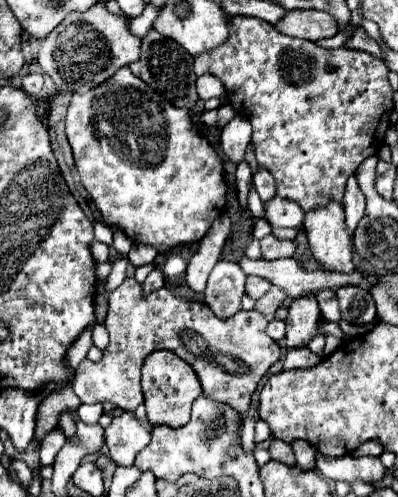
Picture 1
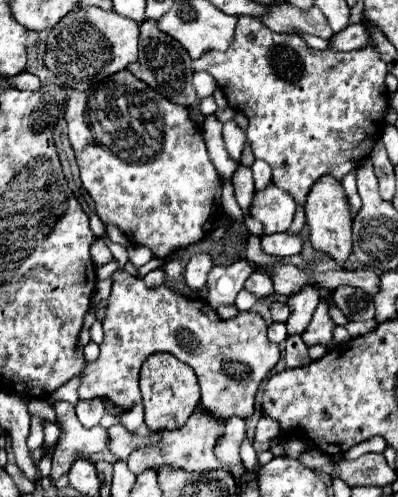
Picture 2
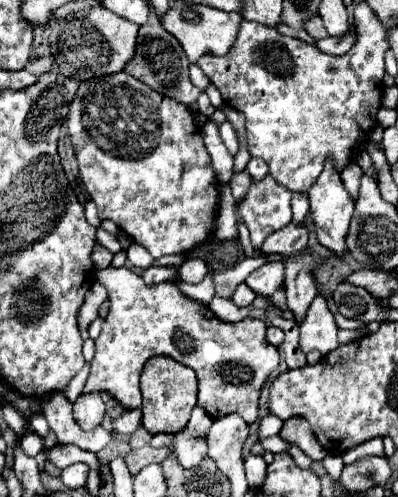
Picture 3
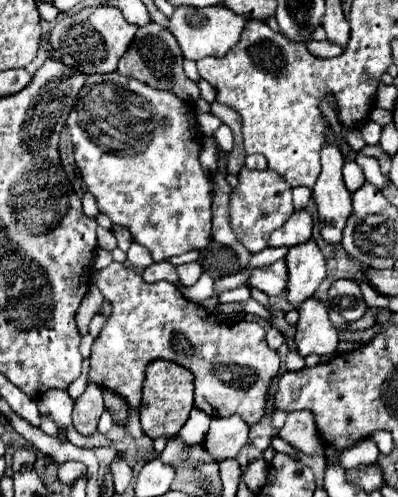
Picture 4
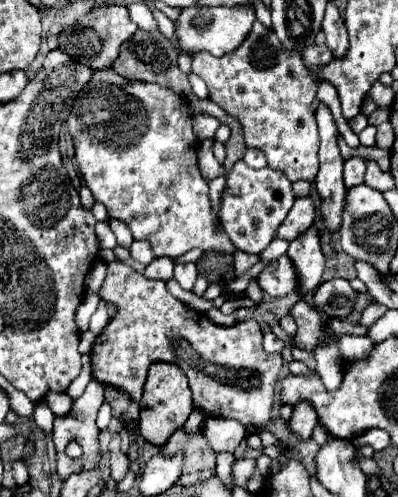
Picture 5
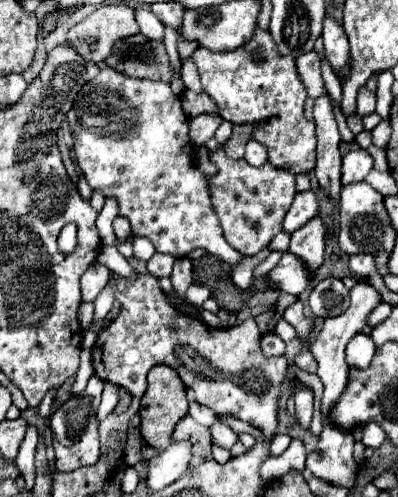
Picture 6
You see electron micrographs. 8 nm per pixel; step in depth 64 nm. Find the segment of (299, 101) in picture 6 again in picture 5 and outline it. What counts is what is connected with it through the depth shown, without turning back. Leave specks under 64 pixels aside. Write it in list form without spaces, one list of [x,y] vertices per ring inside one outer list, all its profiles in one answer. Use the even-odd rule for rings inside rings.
[[[254,22],[248,38],[236,50],[220,58],[198,52],[192,58],[192,72],[206,82],[210,100],[240,120],[246,146],[264,150],[270,168],[282,170],[292,182],[314,180],[320,140],[310,104],[316,98],[316,78],[302,64],[300,52],[286,50],[270,28]]]

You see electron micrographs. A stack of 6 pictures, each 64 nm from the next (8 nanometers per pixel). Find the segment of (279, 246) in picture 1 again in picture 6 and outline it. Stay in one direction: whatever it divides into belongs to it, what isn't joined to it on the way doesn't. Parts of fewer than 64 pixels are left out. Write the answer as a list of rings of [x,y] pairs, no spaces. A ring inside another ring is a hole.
[[[314,190],[296,192],[294,202],[292,202],[292,206],[284,218],[284,230],[288,234],[292,234],[300,226],[304,226],[310,218],[314,218],[316,212],[318,212],[318,198],[316,198]]]

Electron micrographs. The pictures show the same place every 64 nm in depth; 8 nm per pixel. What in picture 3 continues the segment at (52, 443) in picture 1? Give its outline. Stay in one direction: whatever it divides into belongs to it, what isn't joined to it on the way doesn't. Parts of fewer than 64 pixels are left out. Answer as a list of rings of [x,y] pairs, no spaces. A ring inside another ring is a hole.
[[[32,414],[32,416],[28,418],[28,422],[30,422],[30,428],[32,428],[36,434],[40,434],[40,436],[46,436],[48,430],[50,430],[50,426],[48,426],[48,422],[44,420],[42,414]]]

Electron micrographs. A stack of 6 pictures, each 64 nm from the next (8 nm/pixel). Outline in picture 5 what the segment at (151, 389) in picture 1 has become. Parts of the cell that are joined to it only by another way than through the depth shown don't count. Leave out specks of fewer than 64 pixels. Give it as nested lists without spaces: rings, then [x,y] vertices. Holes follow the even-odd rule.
[[[166,362],[152,364],[148,370],[144,396],[140,400],[140,436],[150,444],[162,448],[168,442],[168,438],[174,434],[174,430],[186,424],[192,410],[194,410],[192,394],[182,370]]]

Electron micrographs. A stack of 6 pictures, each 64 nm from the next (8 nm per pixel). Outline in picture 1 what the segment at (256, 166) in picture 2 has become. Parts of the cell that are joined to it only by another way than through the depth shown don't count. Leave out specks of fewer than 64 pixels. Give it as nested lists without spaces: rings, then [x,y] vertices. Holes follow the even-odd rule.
[[[258,166],[258,170],[254,172],[254,176],[252,176],[252,180],[254,180],[254,188],[256,188],[256,192],[260,194],[260,198],[262,198],[262,202],[266,202],[266,200],[270,200],[274,194],[276,194],[276,184],[274,184],[274,176],[266,170],[266,168],[260,168]]]

